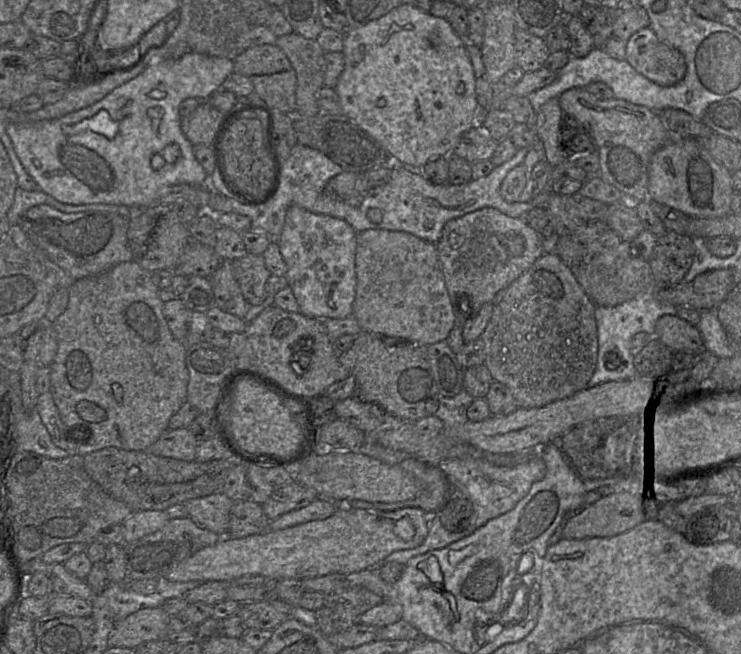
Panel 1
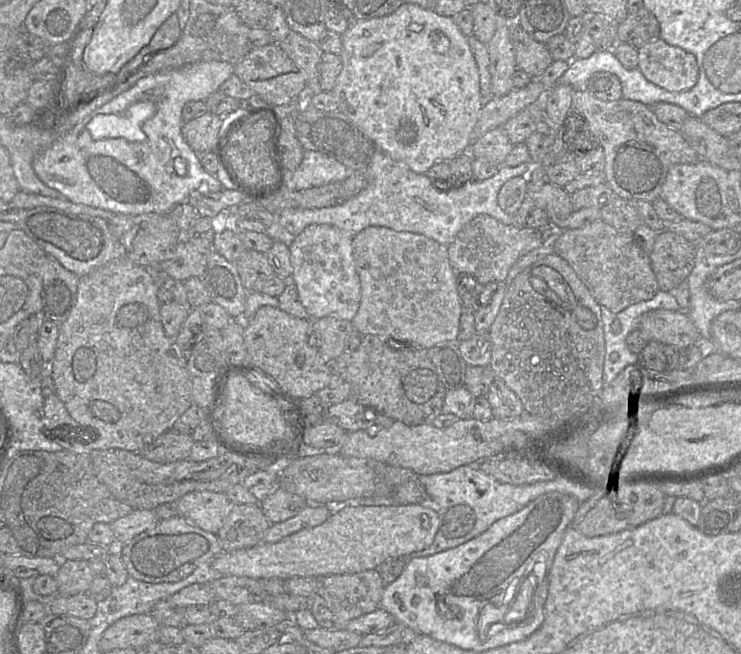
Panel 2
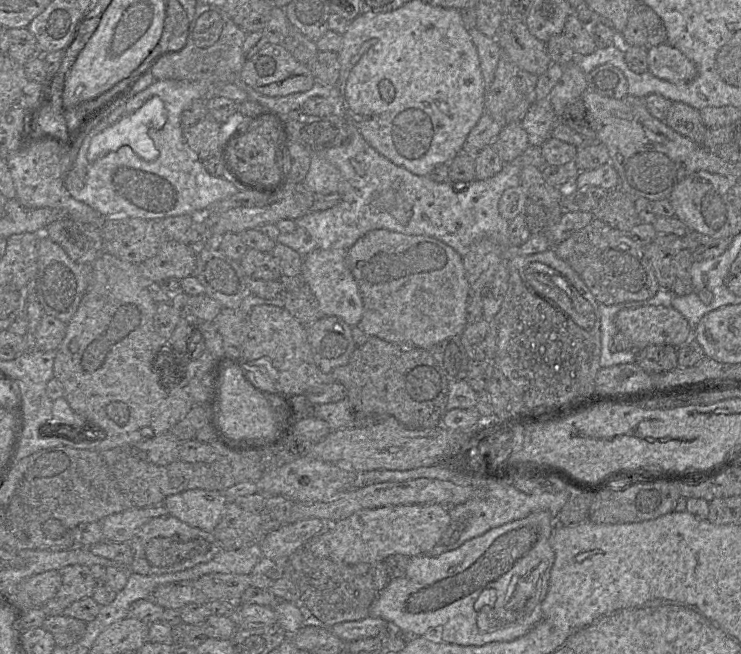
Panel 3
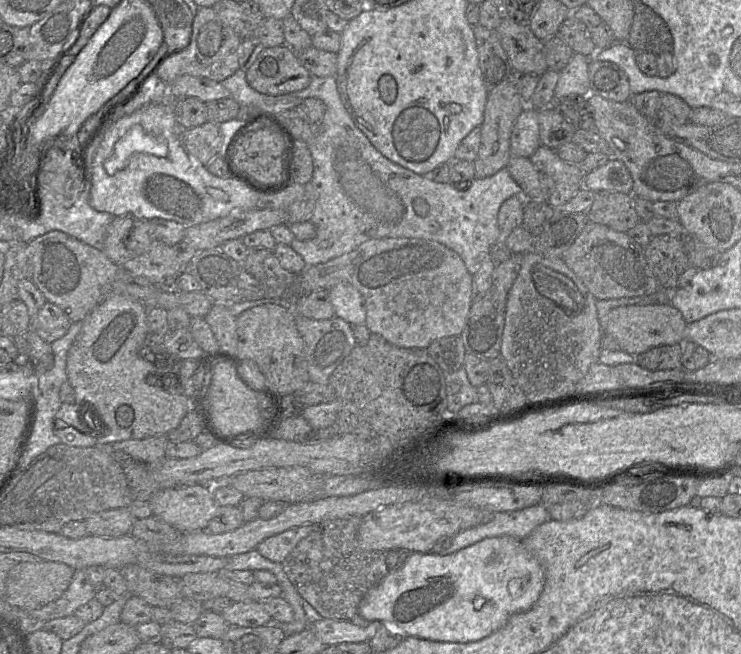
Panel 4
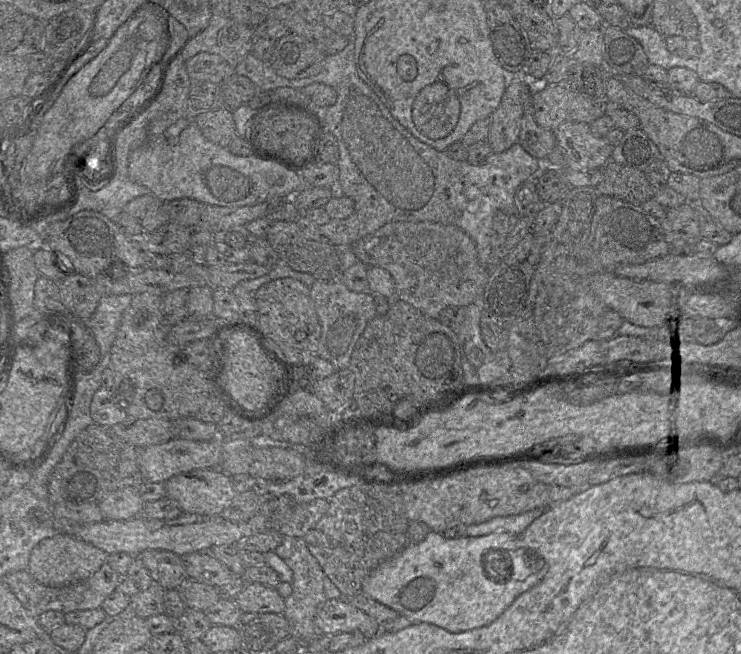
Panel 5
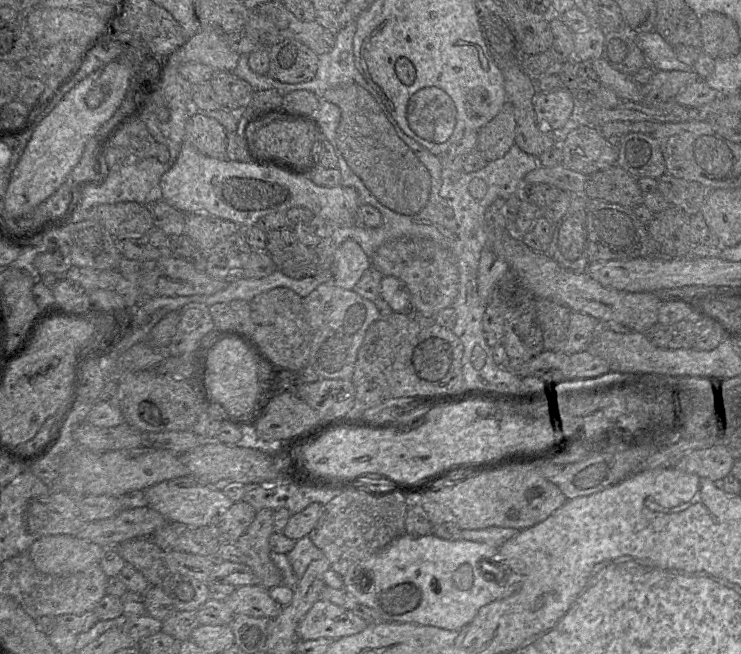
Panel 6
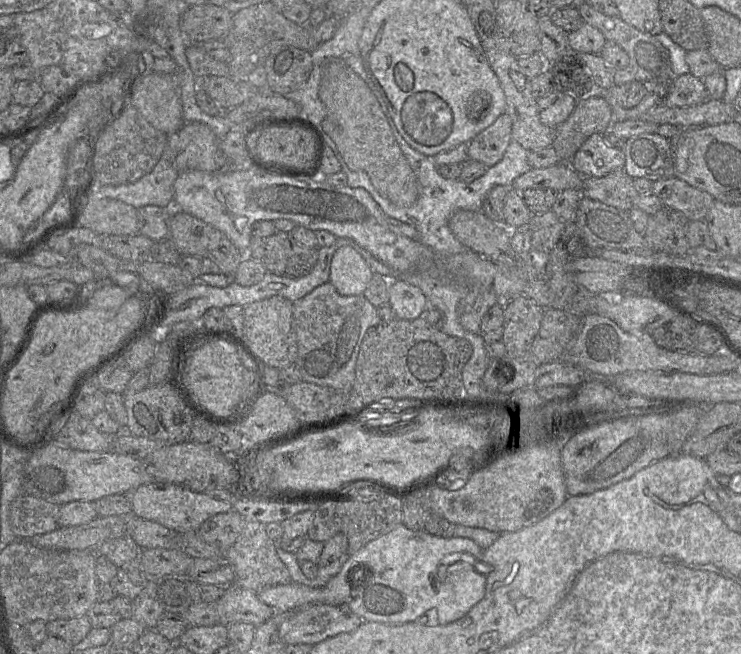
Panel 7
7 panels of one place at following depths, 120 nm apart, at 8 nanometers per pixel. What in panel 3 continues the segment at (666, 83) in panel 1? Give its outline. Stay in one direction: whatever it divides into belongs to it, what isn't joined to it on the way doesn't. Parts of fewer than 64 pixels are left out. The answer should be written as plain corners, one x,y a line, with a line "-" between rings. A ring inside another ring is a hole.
667,43
648,49
648,71
677,85
690,83
698,73
694,62

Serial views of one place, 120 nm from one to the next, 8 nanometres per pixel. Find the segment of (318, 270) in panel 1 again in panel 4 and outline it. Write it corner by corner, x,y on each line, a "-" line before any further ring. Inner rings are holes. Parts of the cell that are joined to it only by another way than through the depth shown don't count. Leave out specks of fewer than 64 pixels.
341,281
328,289
334,313
351,325
364,324
366,309
361,293
350,283

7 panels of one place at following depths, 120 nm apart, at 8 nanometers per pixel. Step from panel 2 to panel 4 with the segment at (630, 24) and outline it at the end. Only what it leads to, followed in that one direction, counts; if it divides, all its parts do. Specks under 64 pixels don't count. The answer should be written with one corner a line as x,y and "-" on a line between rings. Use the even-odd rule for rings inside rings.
639,3
634,8
627,45
636,51
673,52
673,37
666,21
649,6

